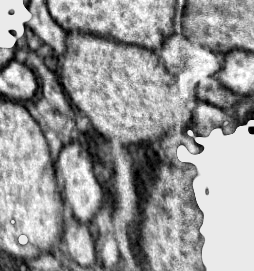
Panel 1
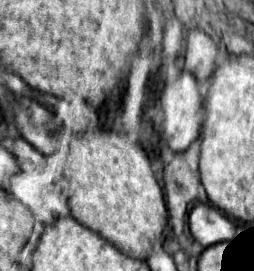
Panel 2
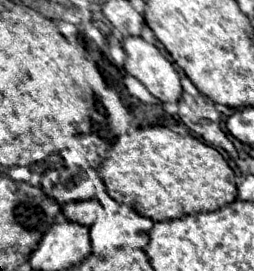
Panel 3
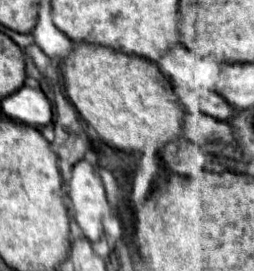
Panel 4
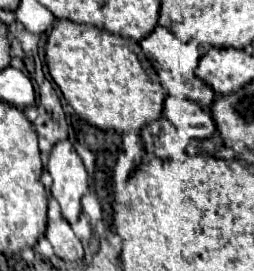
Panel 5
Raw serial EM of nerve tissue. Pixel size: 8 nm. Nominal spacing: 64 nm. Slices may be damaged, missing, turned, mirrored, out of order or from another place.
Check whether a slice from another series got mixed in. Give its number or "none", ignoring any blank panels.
none

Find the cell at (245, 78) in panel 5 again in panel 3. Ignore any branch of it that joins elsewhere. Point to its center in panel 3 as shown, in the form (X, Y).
(62, 244)

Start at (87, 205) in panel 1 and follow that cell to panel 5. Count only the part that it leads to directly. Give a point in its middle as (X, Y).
(71, 180)

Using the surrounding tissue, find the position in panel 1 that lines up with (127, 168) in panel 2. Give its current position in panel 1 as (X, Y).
(110, 112)

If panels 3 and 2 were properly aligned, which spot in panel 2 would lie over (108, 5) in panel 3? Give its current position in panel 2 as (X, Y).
(202, 37)

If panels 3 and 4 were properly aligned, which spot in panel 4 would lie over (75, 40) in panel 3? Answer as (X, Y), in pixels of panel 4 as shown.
(145, 262)

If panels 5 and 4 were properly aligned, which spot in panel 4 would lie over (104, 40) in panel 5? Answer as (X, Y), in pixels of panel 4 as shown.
(118, 58)

